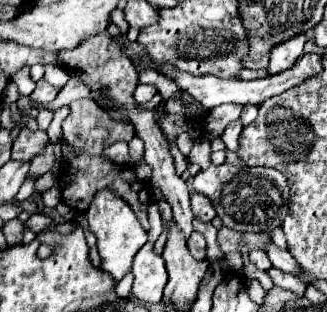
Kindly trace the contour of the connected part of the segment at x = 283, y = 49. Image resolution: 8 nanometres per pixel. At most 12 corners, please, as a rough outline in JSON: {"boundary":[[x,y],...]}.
{"boundary":[[304,36],[272,48],[268,74],[292,68],[302,56]]}

